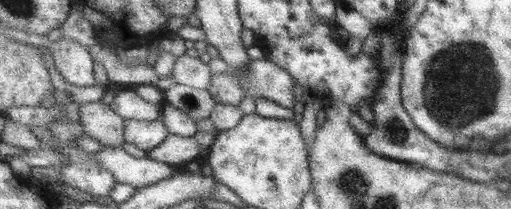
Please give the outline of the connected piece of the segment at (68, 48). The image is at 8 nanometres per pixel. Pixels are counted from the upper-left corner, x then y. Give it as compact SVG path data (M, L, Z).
M65 36L60 43L53 42L52 47L60 47L48 51L54 53L56 67L66 81L82 87L98 84L94 73L95 57L90 47Z

